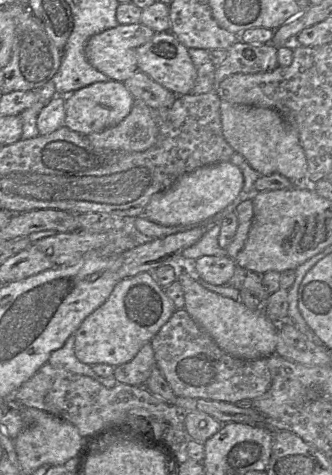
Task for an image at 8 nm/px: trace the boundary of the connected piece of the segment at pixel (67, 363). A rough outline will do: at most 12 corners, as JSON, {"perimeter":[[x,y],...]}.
{"perimeter":[[75,334],[52,352],[47,363],[74,374],[91,377],[107,388],[119,384],[101,377],[92,366],[78,360]]}

